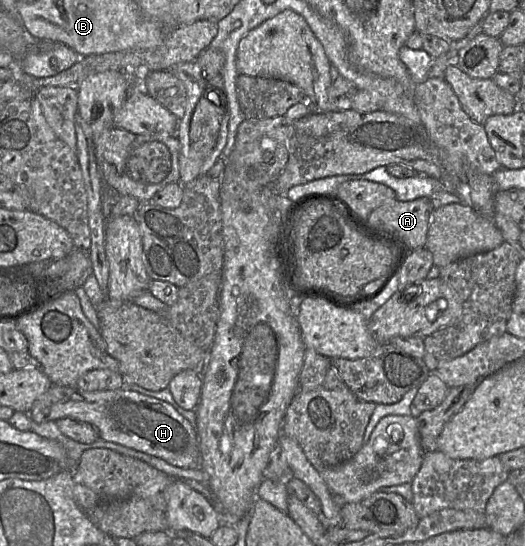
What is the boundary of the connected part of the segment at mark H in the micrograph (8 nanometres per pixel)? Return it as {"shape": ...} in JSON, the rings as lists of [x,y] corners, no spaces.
{"shape":[[[52,385],[32,405],[29,417],[36,423],[57,421],[70,418],[92,425],[97,429],[99,438],[158,457],[179,468],[200,468],[200,451],[194,426],[184,418],[172,405],[154,397],[140,394],[124,388],[105,391],[83,391],[77,387]]]}

